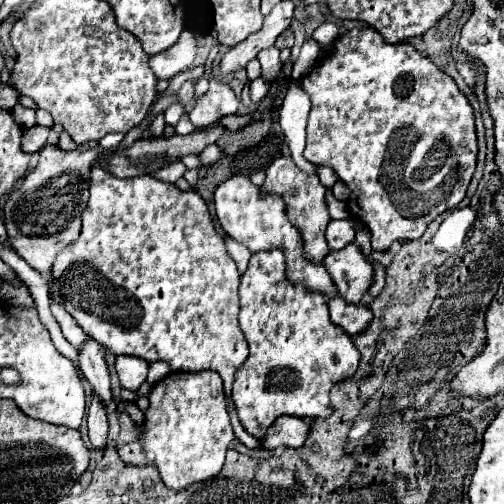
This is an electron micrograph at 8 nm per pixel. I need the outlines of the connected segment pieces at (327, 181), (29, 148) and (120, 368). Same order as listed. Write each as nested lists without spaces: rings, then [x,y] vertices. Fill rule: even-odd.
[[[324,166],[318,168],[318,178],[320,178],[320,182],[322,182],[326,188],[332,188],[332,186],[338,182],[336,172],[334,172],[332,168],[324,168]]]
[[[44,126],[26,128],[24,136],[22,136],[22,148],[30,154],[38,152],[46,144],[46,138],[48,138],[48,128],[44,128]]]
[[[116,356],[116,372],[118,372],[122,388],[138,390],[140,384],[146,380],[148,362],[136,356]]]

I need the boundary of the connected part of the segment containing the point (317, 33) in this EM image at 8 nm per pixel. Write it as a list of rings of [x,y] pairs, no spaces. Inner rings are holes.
[[[324,22],[314,30],[314,40],[320,46],[328,46],[330,42],[334,42],[338,38],[338,26],[334,22]]]

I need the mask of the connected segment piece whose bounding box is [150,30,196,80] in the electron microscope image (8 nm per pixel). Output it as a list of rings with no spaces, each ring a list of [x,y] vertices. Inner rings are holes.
[[[184,30],[172,48],[156,56],[150,56],[150,68],[154,70],[158,79],[170,80],[178,72],[190,68],[194,58],[196,58],[196,38],[190,30]]]

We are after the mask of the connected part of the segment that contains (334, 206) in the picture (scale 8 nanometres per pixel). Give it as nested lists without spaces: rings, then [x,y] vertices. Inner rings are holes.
[[[330,190],[326,192],[326,206],[328,206],[328,212],[332,219],[346,219],[349,217],[344,201],[336,200]]]

